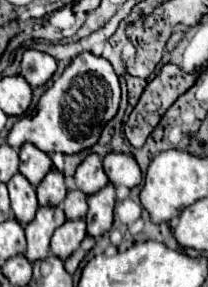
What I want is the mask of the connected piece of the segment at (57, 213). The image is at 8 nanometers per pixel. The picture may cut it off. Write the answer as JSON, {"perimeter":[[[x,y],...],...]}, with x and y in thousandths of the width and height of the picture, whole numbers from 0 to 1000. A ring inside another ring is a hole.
{"perimeter":[[[288,718],[260,725],[183,725],[173,760],[115,787],[125,801],[125,899],[144,913],[163,906],[212,906],[240,885],[240,829],[260,801],[317,767],[308,739]]]}

